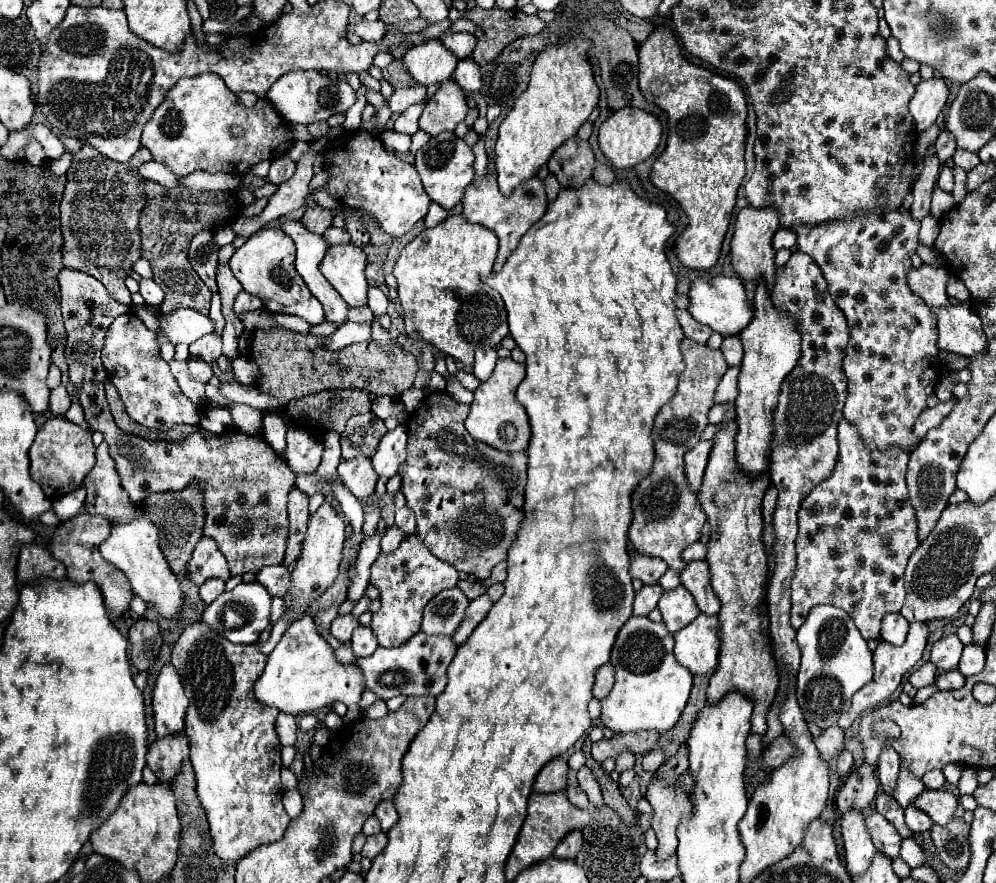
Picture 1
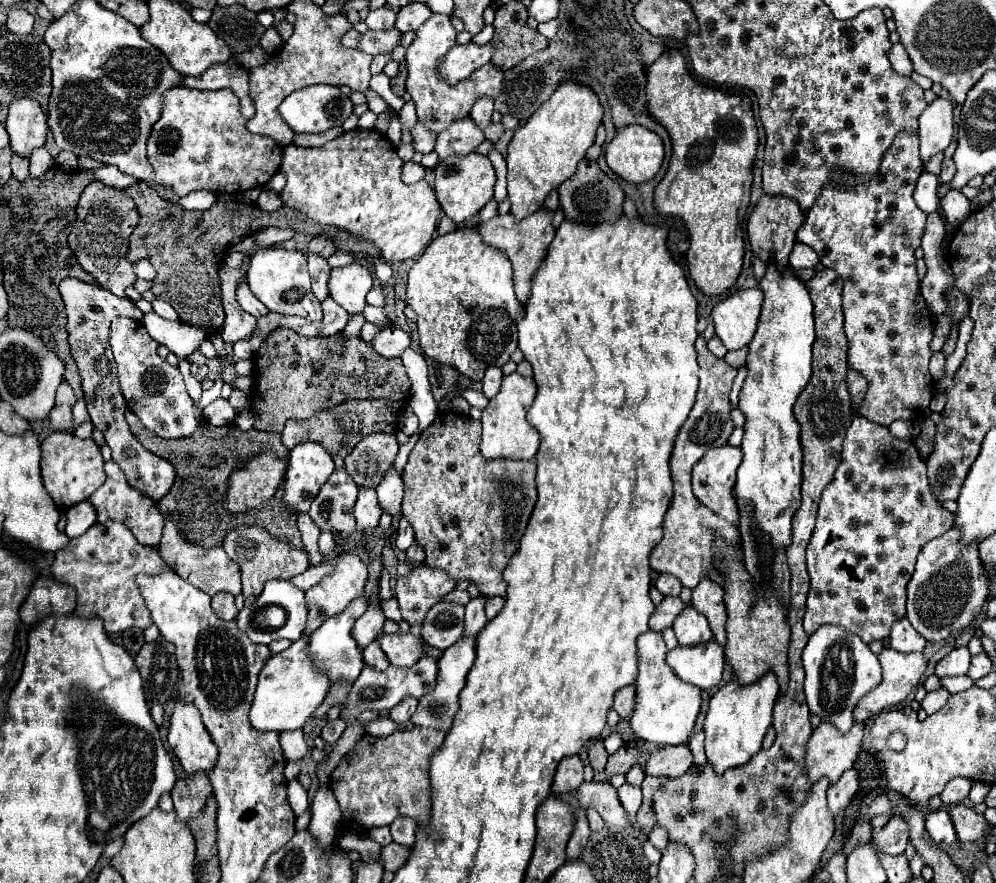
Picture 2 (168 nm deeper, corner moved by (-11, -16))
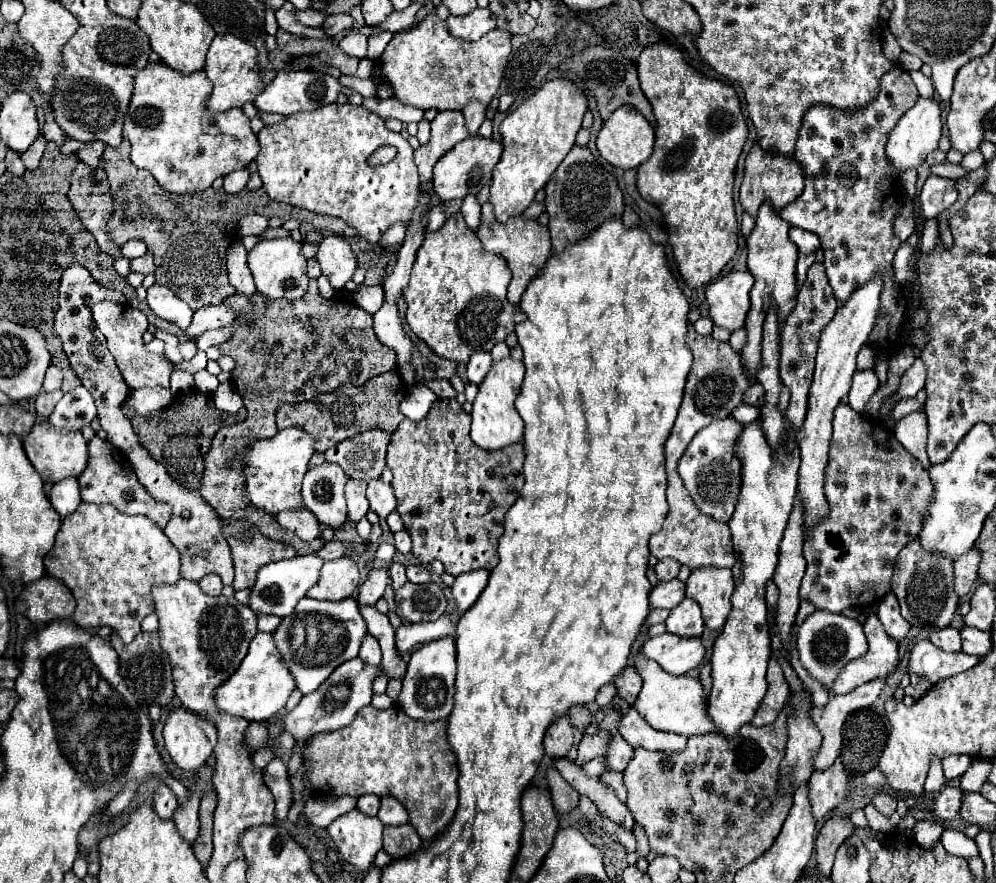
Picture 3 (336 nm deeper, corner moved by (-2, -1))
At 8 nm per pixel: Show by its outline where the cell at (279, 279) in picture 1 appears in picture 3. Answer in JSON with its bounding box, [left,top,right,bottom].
[248,237,308,299]

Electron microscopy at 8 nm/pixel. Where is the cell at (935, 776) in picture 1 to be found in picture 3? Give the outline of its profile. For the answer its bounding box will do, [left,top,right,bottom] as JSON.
[942,755,972,781]

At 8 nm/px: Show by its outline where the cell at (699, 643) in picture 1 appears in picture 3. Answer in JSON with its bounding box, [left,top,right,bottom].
[640,633,702,675]

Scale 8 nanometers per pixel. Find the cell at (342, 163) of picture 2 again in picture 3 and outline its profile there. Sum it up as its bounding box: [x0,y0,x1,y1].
[254,103,418,243]

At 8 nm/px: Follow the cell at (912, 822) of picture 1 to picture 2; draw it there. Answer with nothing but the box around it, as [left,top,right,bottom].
[925,810,957,844]

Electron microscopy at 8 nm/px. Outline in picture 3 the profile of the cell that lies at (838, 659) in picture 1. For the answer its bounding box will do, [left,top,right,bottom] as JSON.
[798,609,868,687]

